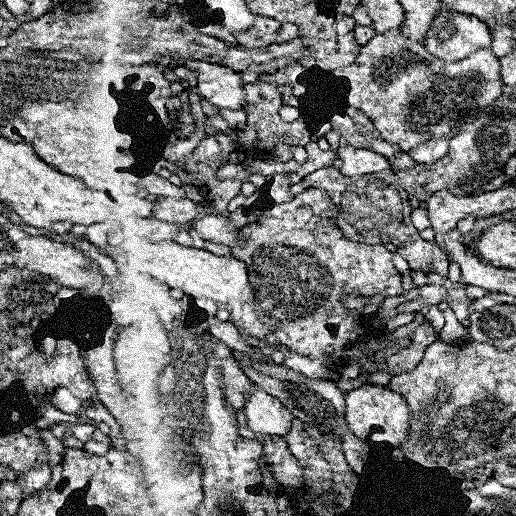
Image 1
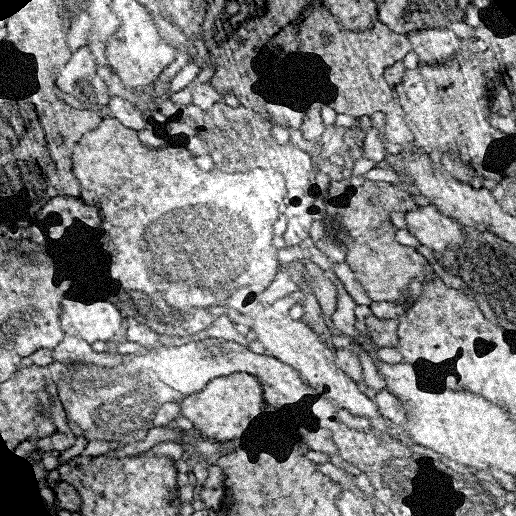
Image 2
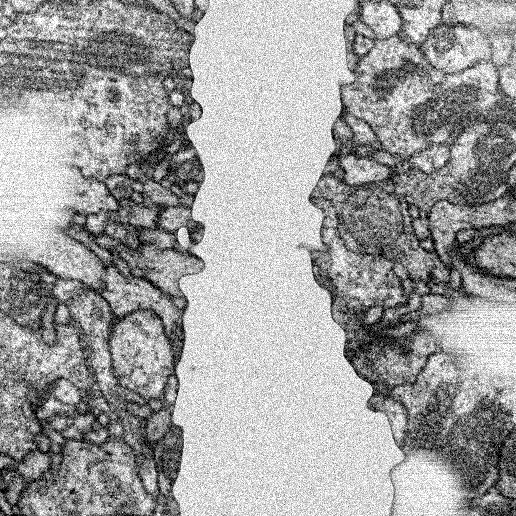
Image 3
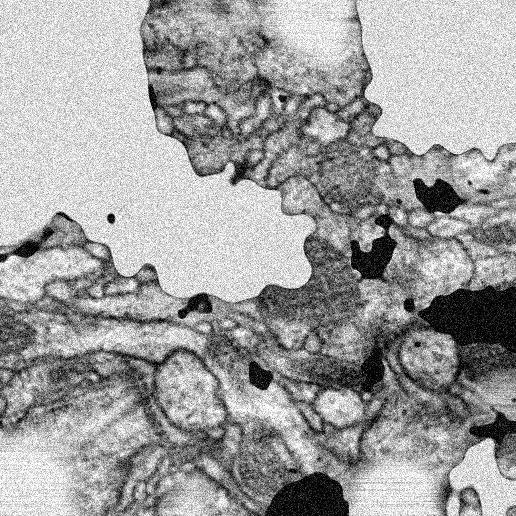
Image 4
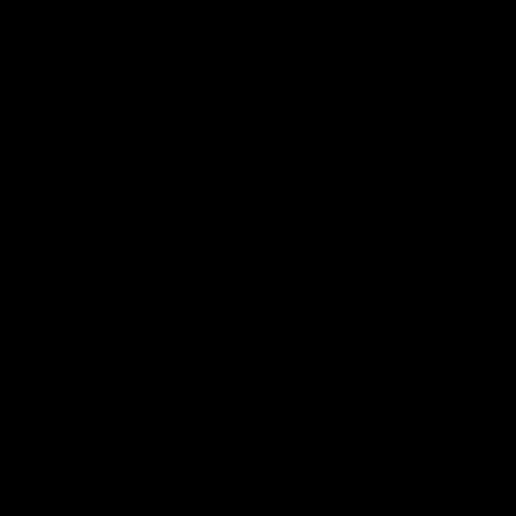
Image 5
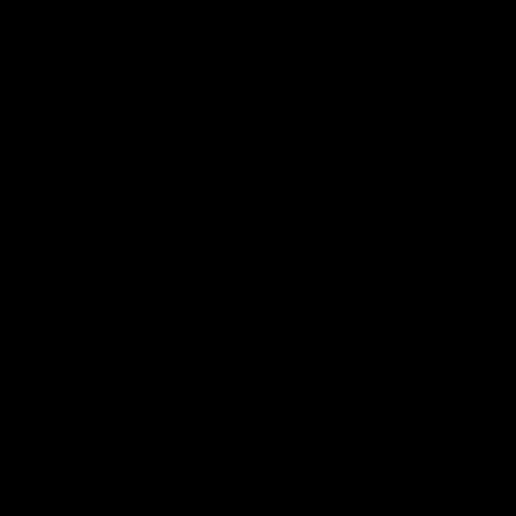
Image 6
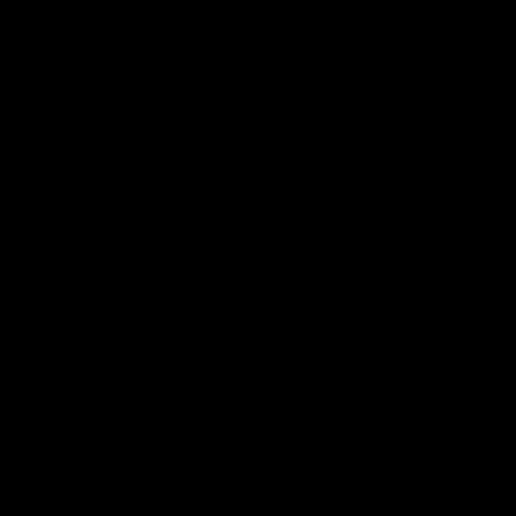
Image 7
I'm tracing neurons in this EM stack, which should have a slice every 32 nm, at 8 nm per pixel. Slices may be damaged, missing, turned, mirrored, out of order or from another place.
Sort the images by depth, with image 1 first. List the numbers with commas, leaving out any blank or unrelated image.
1, 3, 4, 2

